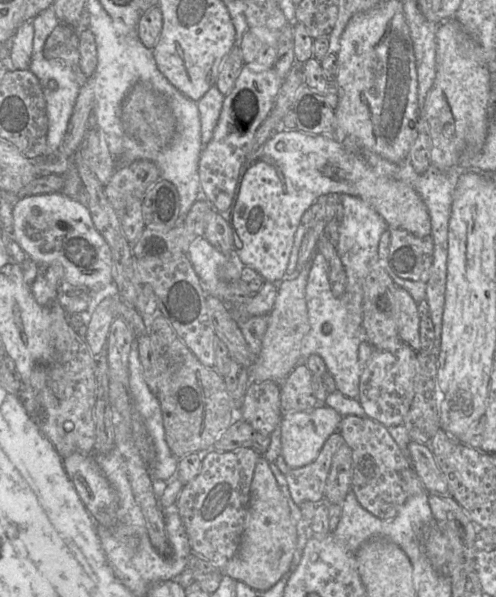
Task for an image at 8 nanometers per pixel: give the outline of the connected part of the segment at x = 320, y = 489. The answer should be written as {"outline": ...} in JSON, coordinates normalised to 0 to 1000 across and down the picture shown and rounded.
{"outline":[[[679,722],[653,742],[639,767],[625,777],[587,784],[575,796],[589,838],[605,846],[615,839],[647,843],[653,838],[657,806],[679,752],[698,742]]]}

